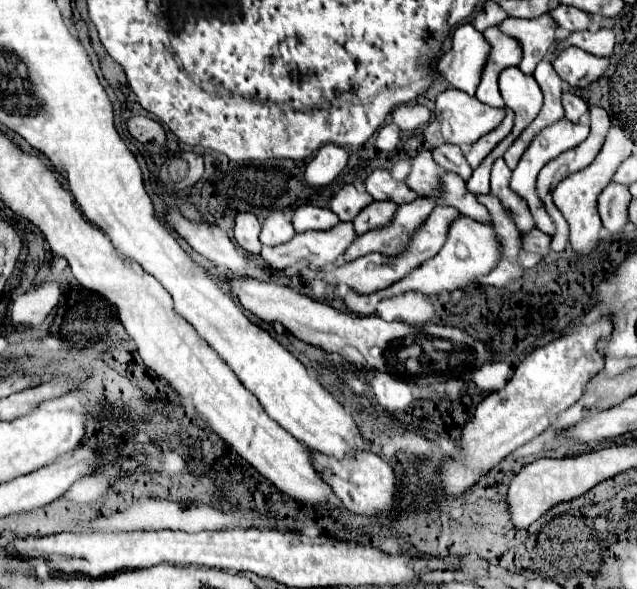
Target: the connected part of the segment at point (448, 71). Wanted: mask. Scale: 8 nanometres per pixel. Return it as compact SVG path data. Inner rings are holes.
M465 23L453 33L453 45L437 61L435 69L453 89L475 95L487 55L489 43L485 37L471 23Z

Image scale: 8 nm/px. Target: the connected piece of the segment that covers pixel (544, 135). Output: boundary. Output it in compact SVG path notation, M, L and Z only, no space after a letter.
M563 117L563 119L559 119L557 123L545 127L543 131L537 133L537 137L531 141L531 145L527 147L527 151L523 153L519 165L513 169L513 177L511 177L511 183L509 183L509 185L511 185L511 191L515 191L523 201L527 201L529 211L531 211L533 221L535 221L535 227L537 227L539 231L543 231L543 233L553 235L555 225L553 225L553 221L549 219L549 215L545 213L545 207L543 207L541 199L539 199L537 193L535 193L535 179L537 179L539 171L543 169L543 165L545 165L547 161L555 159L555 157L561 155L563 151L569 151L569 149L577 147L579 143L583 143L583 141L587 139L587 135L589 135L589 125L583 125L583 123L571 123L569 119Z

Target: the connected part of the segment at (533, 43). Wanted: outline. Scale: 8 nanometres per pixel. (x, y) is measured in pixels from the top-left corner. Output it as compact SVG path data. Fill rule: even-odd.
M541 15L537 19L505 19L499 25L501 33L513 37L523 47L523 59L519 63L523 73L531 73L547 55L555 43L555 29L557 25L549 15Z

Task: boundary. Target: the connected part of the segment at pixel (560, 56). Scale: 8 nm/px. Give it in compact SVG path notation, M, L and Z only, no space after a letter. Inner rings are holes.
M563 47L559 49L553 67L557 75L569 83L571 87L585 87L599 79L609 65L609 59L595 57L591 53L585 53L579 47Z

